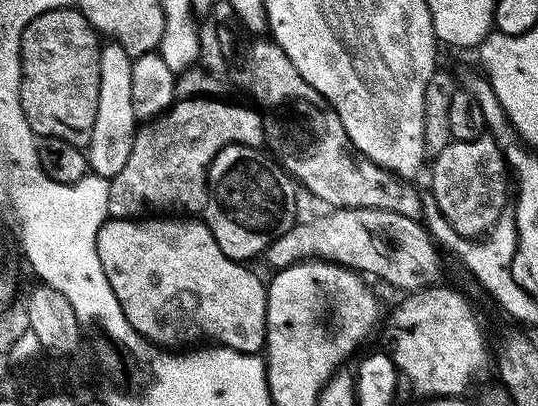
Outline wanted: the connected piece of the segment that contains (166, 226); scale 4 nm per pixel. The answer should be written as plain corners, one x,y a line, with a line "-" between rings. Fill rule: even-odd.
141,216
139,218
108,218
100,228
96,236
98,248
98,260
102,260
102,272
106,272
106,280
110,280
110,288
114,288
114,296
118,296
118,304
122,304
122,312
126,312
126,320
130,320
130,328
138,332
142,337
156,343
161,348
172,348
180,337
184,338
208,338
213,343
229,346
238,352
259,355
264,348
266,336
266,304
268,292
265,279
260,279
243,262
236,262
222,248
218,248
218,240
214,240
214,232
199,217
196,216

